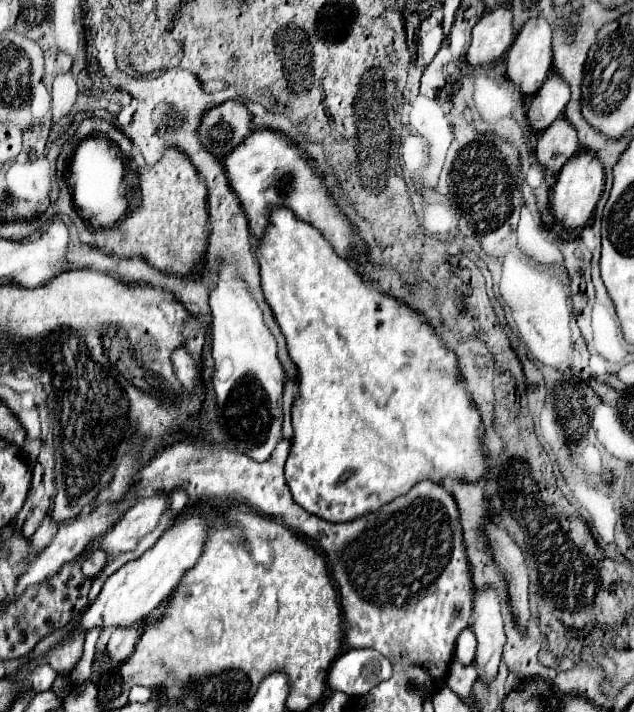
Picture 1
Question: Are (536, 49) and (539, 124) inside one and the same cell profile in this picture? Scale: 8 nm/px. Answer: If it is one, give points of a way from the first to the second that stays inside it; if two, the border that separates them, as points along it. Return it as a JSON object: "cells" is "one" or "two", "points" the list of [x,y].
{"cells":"two","points":[[529,99],[532,98],[543,87],[545,80],[547,80],[547,78],[550,76],[550,73],[553,72]]}

